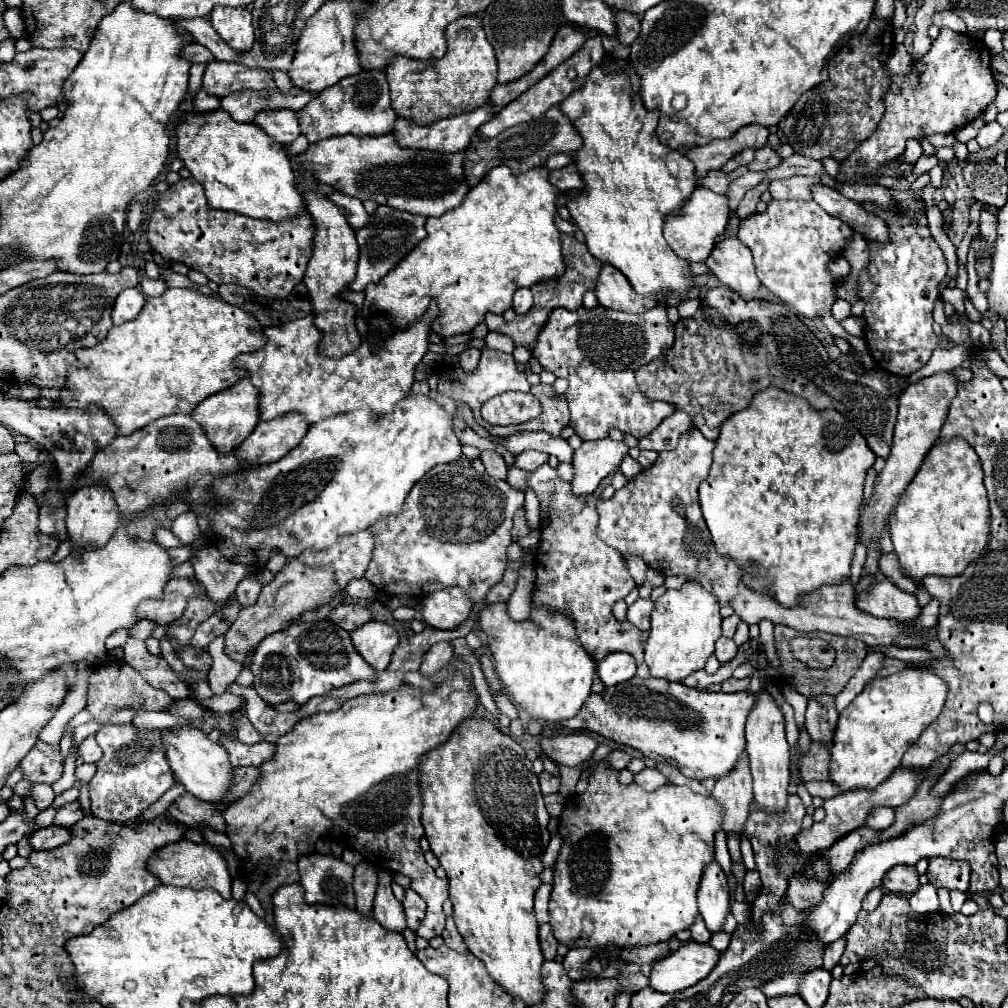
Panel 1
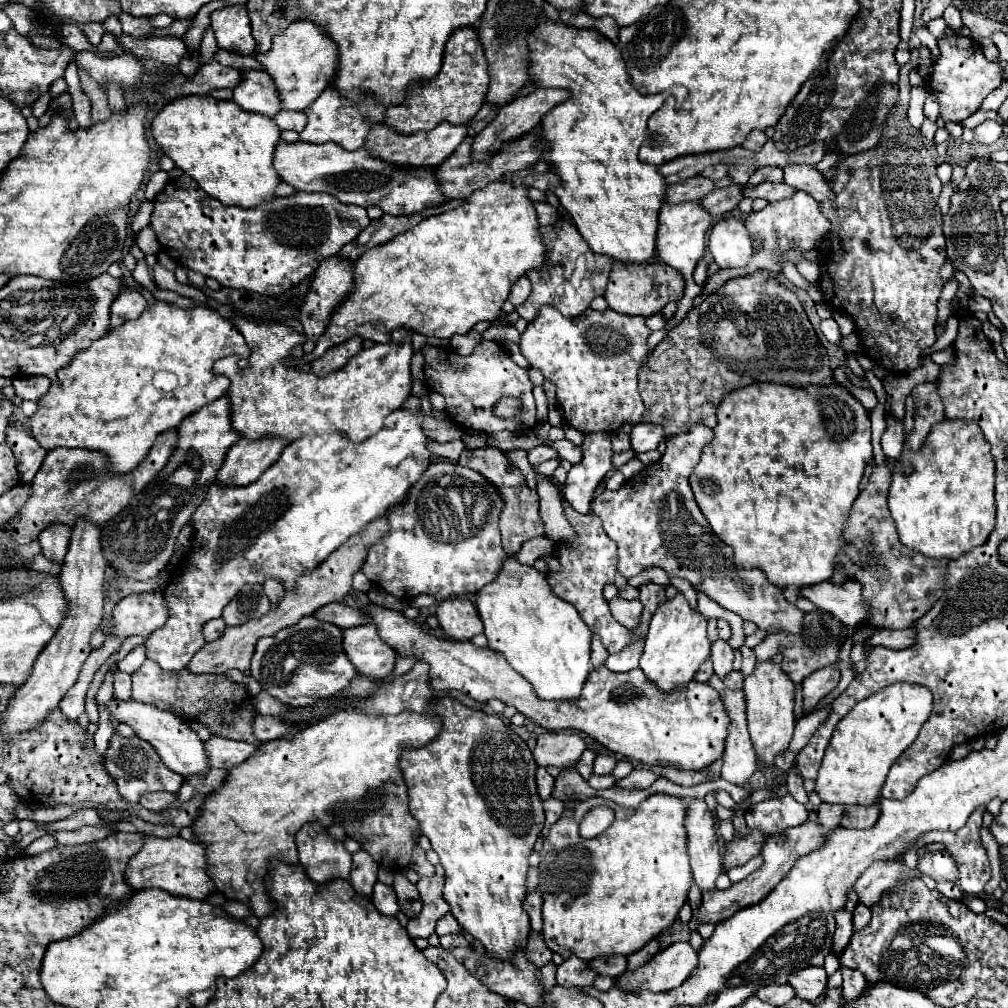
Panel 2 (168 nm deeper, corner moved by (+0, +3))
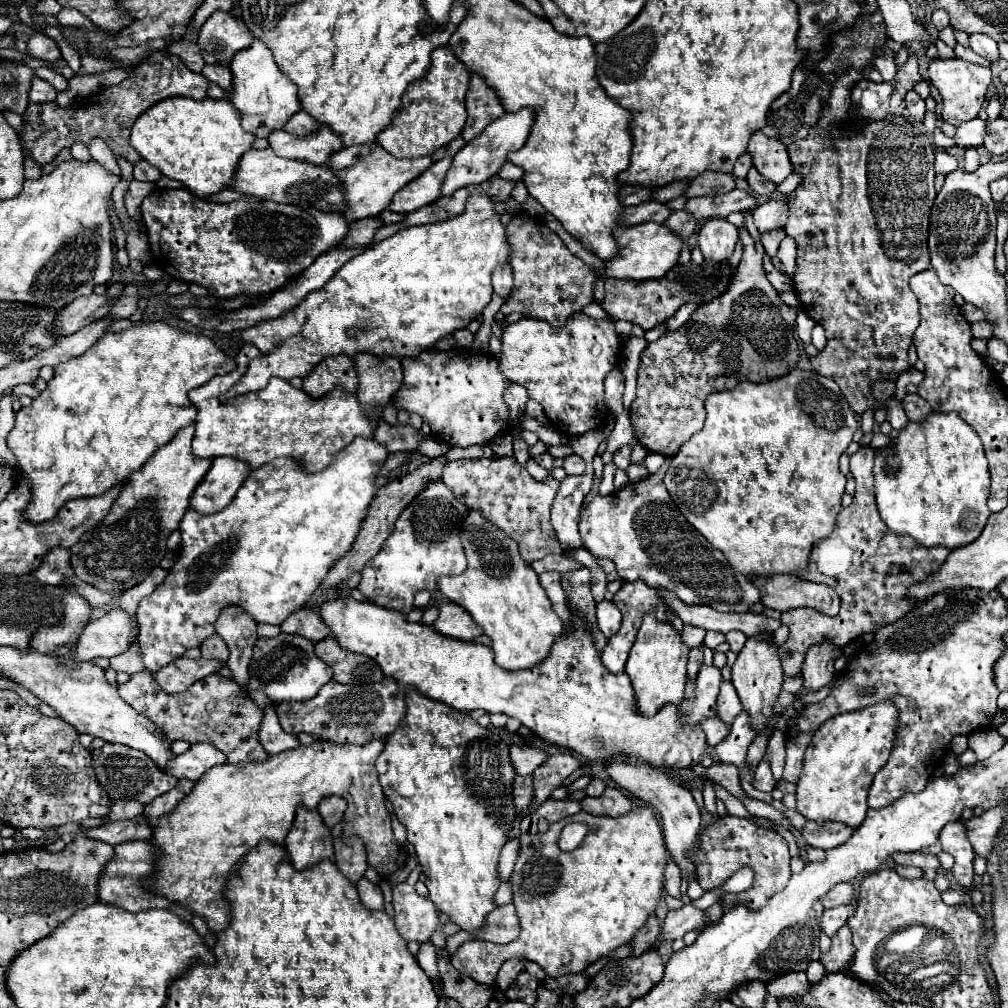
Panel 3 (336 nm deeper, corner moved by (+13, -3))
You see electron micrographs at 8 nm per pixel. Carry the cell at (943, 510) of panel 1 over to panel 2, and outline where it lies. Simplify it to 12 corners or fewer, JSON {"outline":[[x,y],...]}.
{"outline":[[942,420],[896,458],[900,542],[956,560],[994,528],[994,460]]}

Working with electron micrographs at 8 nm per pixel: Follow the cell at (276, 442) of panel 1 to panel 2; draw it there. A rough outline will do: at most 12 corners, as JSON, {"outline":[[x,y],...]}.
{"outline":[[280,438],[244,444],[226,454],[216,482],[246,486],[288,446]]}

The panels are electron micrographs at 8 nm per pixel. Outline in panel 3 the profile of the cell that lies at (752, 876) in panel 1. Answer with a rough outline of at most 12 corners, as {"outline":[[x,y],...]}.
{"outline":[[687,904],[669,910],[661,942],[683,938],[691,930],[709,924],[707,912]]}

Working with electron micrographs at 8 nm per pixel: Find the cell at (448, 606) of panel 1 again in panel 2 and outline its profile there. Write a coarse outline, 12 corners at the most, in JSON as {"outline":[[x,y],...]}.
{"outline":[[448,598],[436,616],[448,638],[472,640],[484,632],[468,598]]}

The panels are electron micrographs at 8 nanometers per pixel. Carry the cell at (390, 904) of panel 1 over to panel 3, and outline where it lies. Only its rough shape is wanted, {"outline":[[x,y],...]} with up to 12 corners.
{"outline":[[367,878],[357,882],[361,904],[383,910],[383,892]]}

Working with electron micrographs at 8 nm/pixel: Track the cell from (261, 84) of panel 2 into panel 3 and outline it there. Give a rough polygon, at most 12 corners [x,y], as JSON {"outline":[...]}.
{"outline":[[205,66],[211,82],[231,94],[233,74],[225,66]]}

